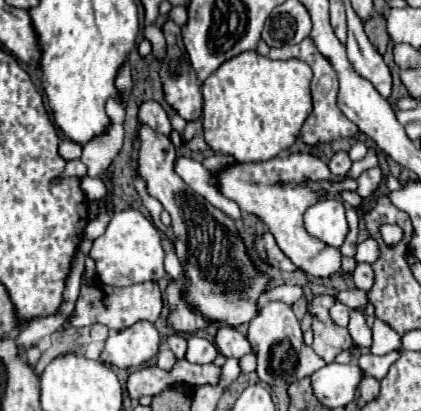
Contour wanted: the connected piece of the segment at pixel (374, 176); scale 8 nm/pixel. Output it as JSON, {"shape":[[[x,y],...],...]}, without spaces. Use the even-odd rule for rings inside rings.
{"shape":[[[375,167],[375,171],[365,171],[357,177],[357,193],[361,199],[369,199],[373,195],[373,191],[379,187],[379,183],[383,181],[383,173],[379,167]]]}

